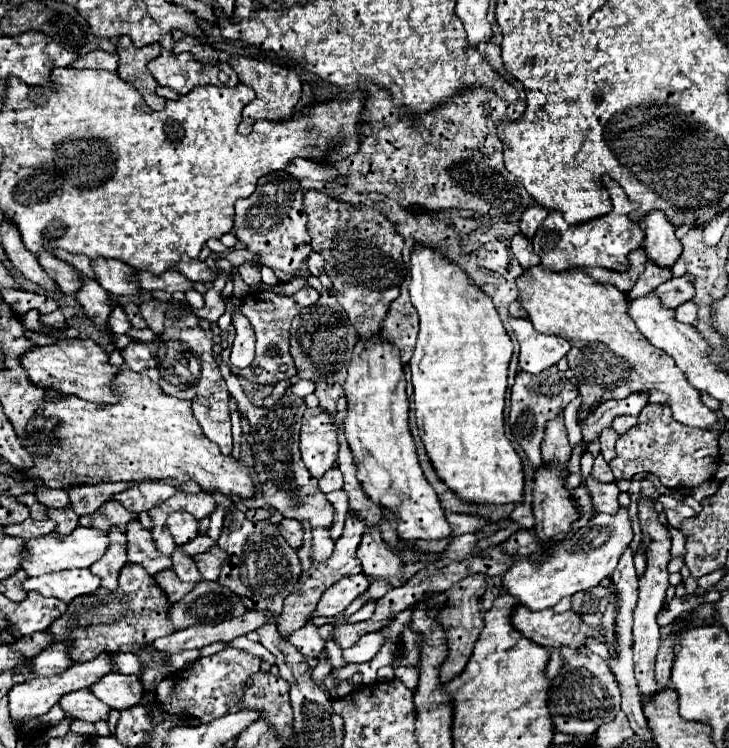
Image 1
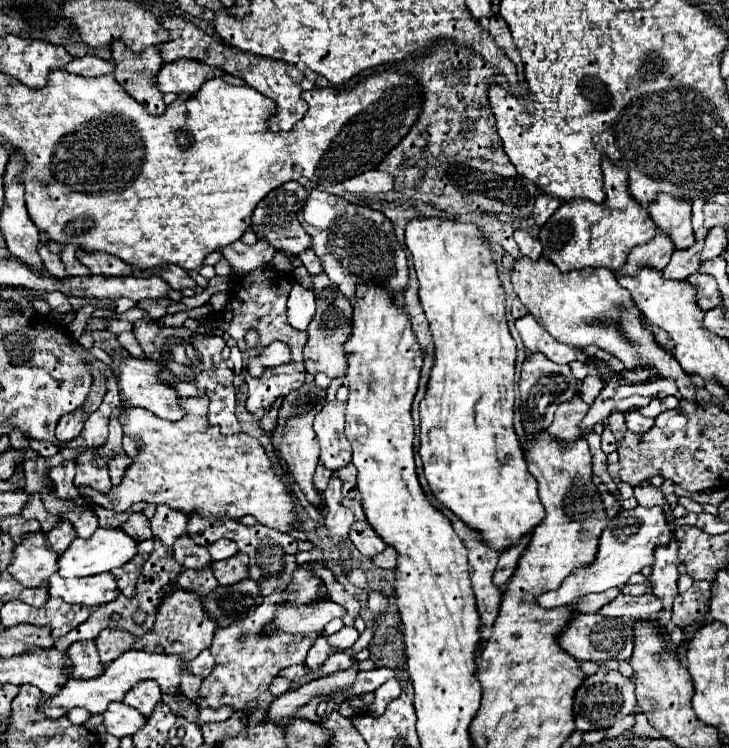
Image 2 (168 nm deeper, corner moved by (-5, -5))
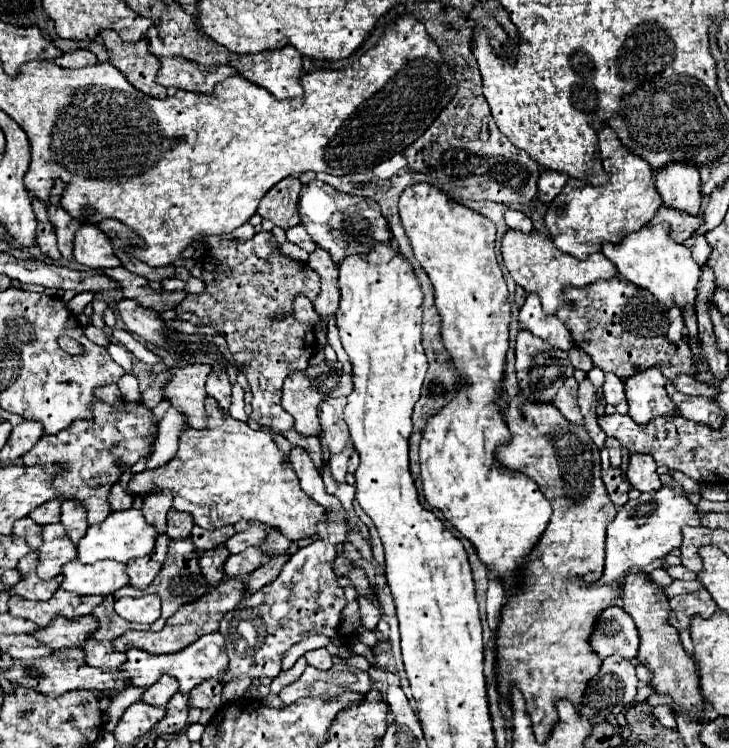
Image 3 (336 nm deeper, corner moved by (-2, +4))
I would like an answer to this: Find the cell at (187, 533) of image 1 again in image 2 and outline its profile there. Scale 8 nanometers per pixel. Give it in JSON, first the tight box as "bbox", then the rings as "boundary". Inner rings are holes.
{"bbox":[150,507,188,547],"boundary":[[[156,507],[154,517],[150,519],[154,537],[162,539],[164,545],[172,547],[182,535],[188,533],[188,517],[182,511],[170,507]]]}

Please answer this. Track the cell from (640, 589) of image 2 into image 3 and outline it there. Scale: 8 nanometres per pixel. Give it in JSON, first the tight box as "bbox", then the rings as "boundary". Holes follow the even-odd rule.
{"bbox":[648,569,672,588],"boundary":[[[657,569],[648,573],[649,578],[653,580],[659,586],[665,588],[672,582],[671,576],[668,574],[666,569]]]}

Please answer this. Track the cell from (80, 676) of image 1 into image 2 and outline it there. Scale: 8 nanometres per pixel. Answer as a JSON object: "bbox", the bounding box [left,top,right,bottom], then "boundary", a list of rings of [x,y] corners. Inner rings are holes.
{"bbox":[38,649,214,719],"boundary":[[[130,649],[130,651],[122,653],[118,659],[114,659],[112,663],[108,663],[100,677],[94,677],[94,679],[68,679],[66,685],[62,685],[56,695],[52,695],[52,697],[44,695],[40,705],[38,705],[38,709],[50,719],[58,719],[58,717],[62,717],[66,711],[74,709],[74,707],[84,707],[90,713],[102,713],[102,709],[106,709],[106,705],[110,701],[122,701],[126,689],[132,689],[134,683],[138,683],[142,679],[158,681],[158,685],[162,687],[164,693],[178,693],[180,671],[182,669],[190,669],[198,677],[208,677],[212,667],[214,667],[214,657],[210,655],[208,649],[202,651],[188,665],[182,665],[180,657],[176,657],[176,655],[160,655],[160,653],[148,653],[148,651]]]}

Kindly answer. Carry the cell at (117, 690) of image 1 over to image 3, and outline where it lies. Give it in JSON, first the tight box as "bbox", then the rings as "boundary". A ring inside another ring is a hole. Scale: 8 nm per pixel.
{"bbox":[143,676,179,706],"boundary":[[[163,676],[143,694],[143,702],[151,706],[165,706],[175,692],[179,692],[179,682],[171,676]]]}

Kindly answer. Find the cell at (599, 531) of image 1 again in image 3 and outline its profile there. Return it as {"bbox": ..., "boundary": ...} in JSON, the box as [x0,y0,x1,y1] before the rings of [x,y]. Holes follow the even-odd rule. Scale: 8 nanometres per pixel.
{"bbox":[597,482,701,584],"boundary":[[[679,482],[663,484],[657,494],[641,494],[637,500],[629,500],[607,526],[605,572],[597,584],[617,582],[629,568],[645,568],[653,560],[665,558],[671,550],[681,546],[683,526],[701,526],[701,516],[697,504],[689,502],[689,496]]]}

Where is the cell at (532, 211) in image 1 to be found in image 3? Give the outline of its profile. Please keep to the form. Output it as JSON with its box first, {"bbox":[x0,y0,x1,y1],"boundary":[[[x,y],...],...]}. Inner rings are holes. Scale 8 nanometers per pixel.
{"bbox":[539,170,567,204],"boundary":[[[545,170],[543,174],[541,174],[541,178],[539,178],[539,200],[541,202],[545,202],[545,204],[549,204],[559,192],[561,192],[561,188],[565,186],[565,182],[567,182],[567,174],[563,174],[563,172],[555,172],[555,170]]]}

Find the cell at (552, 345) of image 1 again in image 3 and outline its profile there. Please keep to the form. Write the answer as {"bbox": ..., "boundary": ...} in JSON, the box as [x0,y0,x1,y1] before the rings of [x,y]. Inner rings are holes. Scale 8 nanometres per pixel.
{"bbox":[519,294,571,350],"boundary":[[[529,294],[521,312],[519,312],[519,322],[523,328],[527,328],[533,336],[547,340],[559,350],[571,350],[571,334],[567,332],[565,324],[557,316],[549,316],[543,312],[539,296]]]}

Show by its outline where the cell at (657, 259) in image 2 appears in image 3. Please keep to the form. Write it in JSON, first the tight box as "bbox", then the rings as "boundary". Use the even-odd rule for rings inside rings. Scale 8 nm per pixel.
{"bbox":[651,206,703,242],"boundary":[[[661,206],[659,212],[655,214],[655,218],[651,220],[651,224],[657,224],[657,222],[669,222],[671,224],[671,236],[673,236],[673,240],[683,242],[683,240],[687,240],[703,224],[703,214],[691,216],[687,212],[679,212],[675,208]]]}

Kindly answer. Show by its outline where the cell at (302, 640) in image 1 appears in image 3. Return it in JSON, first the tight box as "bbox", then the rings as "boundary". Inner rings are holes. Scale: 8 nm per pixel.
{"bbox":[305,648,333,670],"boundary":[[[325,648],[319,650],[311,650],[305,654],[305,660],[309,662],[309,666],[315,666],[319,670],[329,670],[333,666],[333,658]]]}

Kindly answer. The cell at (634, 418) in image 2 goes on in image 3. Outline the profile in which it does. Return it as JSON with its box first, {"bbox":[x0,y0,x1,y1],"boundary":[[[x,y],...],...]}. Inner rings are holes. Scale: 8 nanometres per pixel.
{"bbox":[625,368,679,424],"boundary":[[[647,368],[625,380],[629,416],[637,424],[647,424],[657,416],[679,416],[679,408],[665,392],[665,376],[659,368]]]}

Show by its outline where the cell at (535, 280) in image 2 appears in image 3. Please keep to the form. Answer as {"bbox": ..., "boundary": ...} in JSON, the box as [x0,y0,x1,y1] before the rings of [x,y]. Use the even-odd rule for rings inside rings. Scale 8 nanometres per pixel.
{"bbox":[501,230,617,314],"boundary":[[[507,230],[501,240],[501,256],[515,284],[525,288],[527,292],[539,294],[543,310],[547,314],[557,314],[559,306],[563,306],[563,300],[561,300],[563,286],[583,288],[595,280],[601,280],[601,278],[607,280],[617,274],[617,268],[601,252],[585,260],[575,260],[573,256],[559,252],[547,234],[537,230],[531,230],[529,234],[523,234],[521,230]]]}

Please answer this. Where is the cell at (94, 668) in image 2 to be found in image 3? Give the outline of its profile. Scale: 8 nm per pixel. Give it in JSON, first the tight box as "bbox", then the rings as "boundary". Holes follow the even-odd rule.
{"bbox":[83,638,127,668],"boundary":[[[91,638],[83,646],[83,650],[87,654],[87,664],[91,664],[95,668],[119,668],[127,660],[125,652],[115,650],[115,646],[109,640],[97,642],[95,638]]]}

